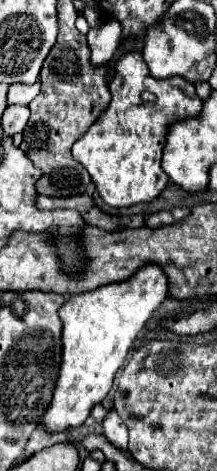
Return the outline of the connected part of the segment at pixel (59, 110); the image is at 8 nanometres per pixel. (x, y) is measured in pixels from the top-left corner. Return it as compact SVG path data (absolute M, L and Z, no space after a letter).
M60 28L60 36L52 54L44 60L42 72L42 90L30 102L32 116L28 128L24 128L24 142L20 148L28 158L44 172L36 182L38 194L44 196L76 196L86 192L90 184L90 174L84 166L74 160L70 148L72 144L98 120L98 116L110 104L110 90L106 84L106 68L92 68L86 40L80 46L68 46L68 34Z

